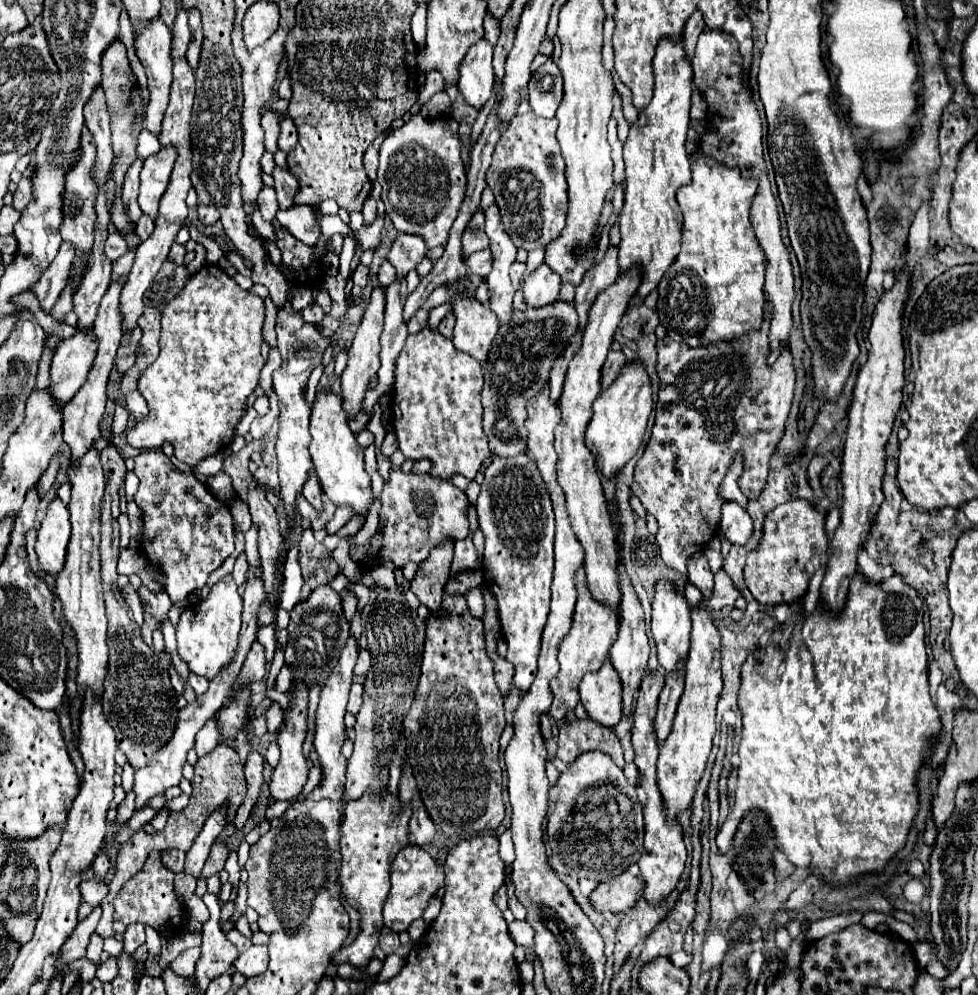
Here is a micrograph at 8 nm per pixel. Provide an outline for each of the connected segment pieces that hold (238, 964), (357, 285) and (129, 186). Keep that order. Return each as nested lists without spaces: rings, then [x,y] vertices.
[[[251,945],[245,953],[239,955],[239,959],[235,961],[235,969],[245,977],[259,975],[267,971],[267,955],[269,953],[265,945]]]
[[[359,265],[353,273],[353,289],[351,289],[351,297],[353,297],[353,303],[359,299],[361,295],[361,289],[367,285],[367,275],[369,275],[369,267],[365,265]]]
[[[135,159],[133,165],[129,167],[127,175],[125,175],[125,183],[123,183],[123,203],[127,209],[129,219],[139,219],[143,213],[139,211],[137,205],[137,195],[139,195],[139,173],[143,167],[143,159]]]

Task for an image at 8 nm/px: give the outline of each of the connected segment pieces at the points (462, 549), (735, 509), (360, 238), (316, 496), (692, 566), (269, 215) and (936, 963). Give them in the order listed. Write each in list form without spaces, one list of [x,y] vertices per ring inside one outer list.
[[[471,537],[455,543],[455,557],[453,557],[451,573],[459,573],[459,571],[479,571],[479,557],[475,553]]]
[[[727,501],[723,505],[721,527],[725,527],[725,535],[733,545],[745,545],[753,533],[753,521],[749,513],[735,501]]]
[[[379,200],[377,202],[377,218],[369,225],[363,225],[361,229],[353,231],[353,237],[357,241],[357,245],[361,245],[363,249],[377,249],[381,243],[381,229],[383,229],[385,213],[384,203]]]
[[[311,469],[311,475],[303,487],[303,497],[317,509],[317,511],[323,511],[323,491],[319,487],[319,477],[315,475],[315,471]]]
[[[695,553],[695,555],[691,555],[691,559],[687,559],[687,577],[705,597],[711,595],[713,573],[707,567],[707,559],[705,559],[703,553]]]
[[[263,185],[263,191],[259,191],[257,205],[259,205],[259,211],[261,211],[263,219],[273,221],[273,219],[275,219],[277,209],[279,209],[279,207],[277,207],[277,199],[275,199],[275,189],[273,189],[273,187]]]
[[[935,957],[927,963],[925,971],[927,971],[931,977],[935,977],[935,979],[947,979],[947,975],[949,975],[947,967],[943,967],[943,963],[941,963],[939,959],[935,959]]]

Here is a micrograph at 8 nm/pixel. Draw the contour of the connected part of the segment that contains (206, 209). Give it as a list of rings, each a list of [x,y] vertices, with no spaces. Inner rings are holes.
[[[201,205],[199,207],[199,221],[203,225],[213,225],[213,223],[219,221],[219,211],[215,207],[211,207],[211,205]]]

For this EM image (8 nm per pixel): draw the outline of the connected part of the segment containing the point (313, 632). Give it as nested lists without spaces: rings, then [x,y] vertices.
[[[329,585],[317,587],[309,599],[295,605],[289,615],[291,623],[287,627],[289,641],[285,649],[285,663],[293,669],[295,681],[305,681],[309,687],[319,683],[323,687],[339,659],[343,643],[349,637],[349,621],[343,617],[341,597]]]

